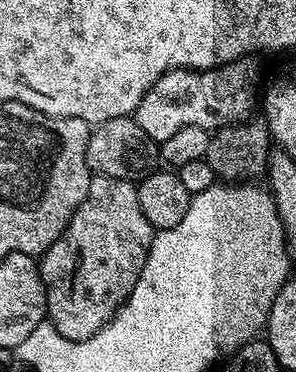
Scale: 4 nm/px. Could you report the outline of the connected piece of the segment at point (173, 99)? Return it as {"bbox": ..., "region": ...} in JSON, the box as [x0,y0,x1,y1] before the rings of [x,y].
{"bbox":[136,58,258,142],"region":[[[250,58],[234,60],[231,64],[225,64],[219,68],[210,68],[207,72],[195,72],[193,68],[177,68],[168,74],[164,74],[144,94],[136,113],[136,119],[140,130],[148,134],[156,142],[172,138],[176,130],[184,126],[200,126],[207,130],[226,128],[230,124],[240,124],[251,119],[250,111],[254,108],[254,83],[258,80],[258,72],[254,69],[255,61]]]}

